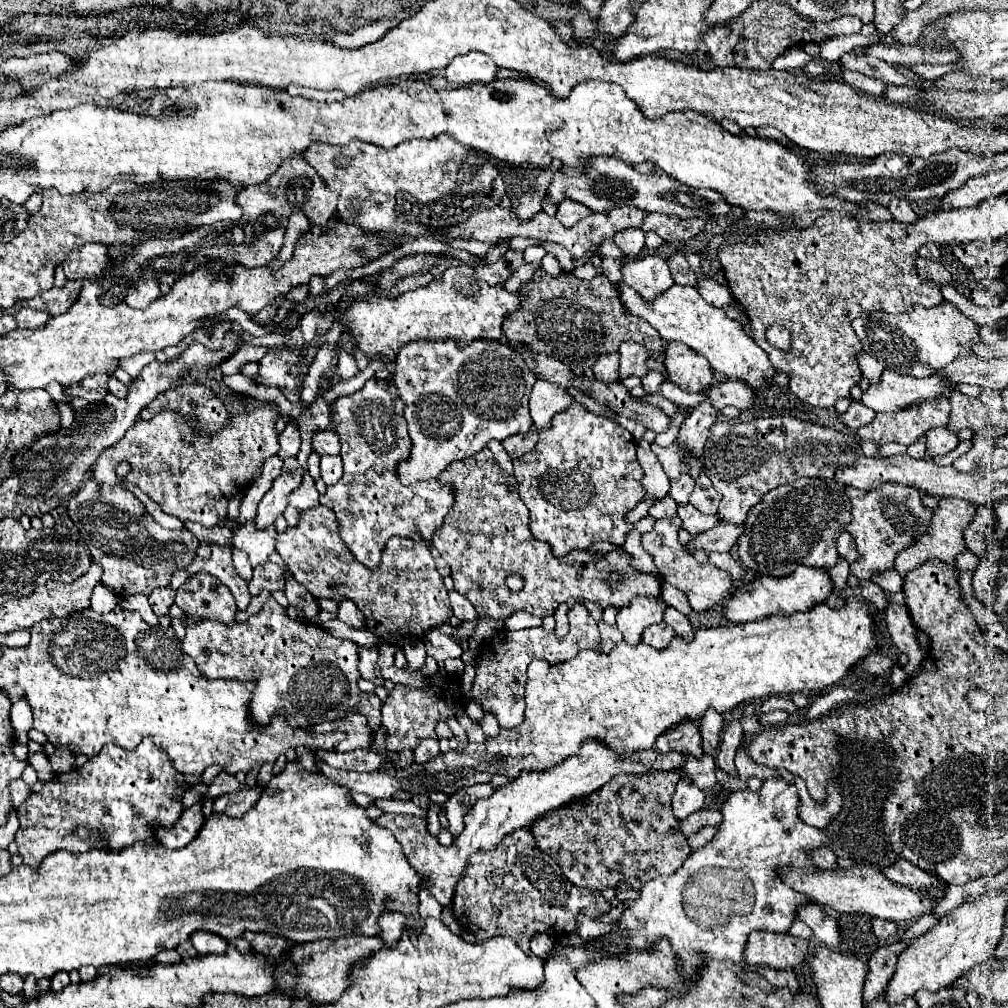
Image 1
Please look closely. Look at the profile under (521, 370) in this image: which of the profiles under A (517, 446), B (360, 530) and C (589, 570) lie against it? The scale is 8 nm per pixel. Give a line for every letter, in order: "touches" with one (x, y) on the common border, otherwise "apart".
A: touches (519, 433)
B: touches (410, 441)
C: touches (460, 460)

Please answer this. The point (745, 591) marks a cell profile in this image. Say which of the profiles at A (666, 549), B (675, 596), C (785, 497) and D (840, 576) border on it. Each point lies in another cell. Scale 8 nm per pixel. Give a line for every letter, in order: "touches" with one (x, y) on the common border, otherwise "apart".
A: touches (729, 596)
B: apart
C: touches (795, 571)
D: touches (831, 580)

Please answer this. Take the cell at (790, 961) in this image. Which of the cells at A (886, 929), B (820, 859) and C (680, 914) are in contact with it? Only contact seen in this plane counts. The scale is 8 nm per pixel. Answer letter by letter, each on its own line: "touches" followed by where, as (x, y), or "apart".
A: apart
B: apart
C: touches (757, 930)

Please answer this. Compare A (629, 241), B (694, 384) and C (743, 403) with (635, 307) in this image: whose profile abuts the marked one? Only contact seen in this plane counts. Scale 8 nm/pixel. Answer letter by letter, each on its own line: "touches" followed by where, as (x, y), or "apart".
A: apart
B: touches (696, 353)
C: touches (742, 380)

